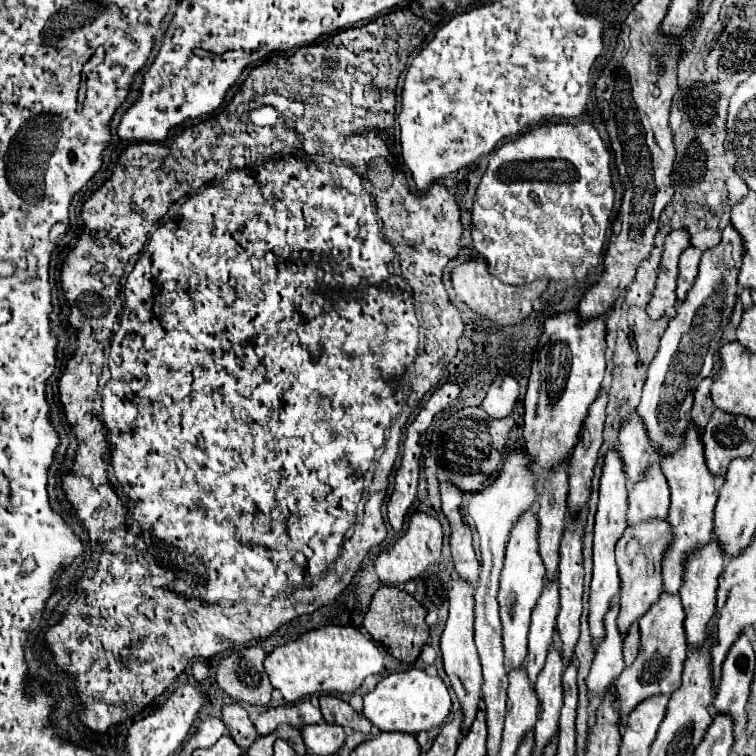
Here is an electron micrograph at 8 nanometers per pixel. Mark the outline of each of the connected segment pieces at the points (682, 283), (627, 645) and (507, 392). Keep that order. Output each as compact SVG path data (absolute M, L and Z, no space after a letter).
M688 247L682 255L680 255L680 273L678 273L678 289L676 295L680 301L686 299L688 291L692 289L696 277L698 277L698 265L700 265L700 257L702 257L702 249L696 247Z
M632 623L626 639L624 639L624 661L626 665L632 665L634 659L638 657L638 649L640 649L640 629L638 623Z
M506 375L506 377L496 379L490 385L482 407L490 417L502 419L512 413L516 401L518 401L518 381L510 375Z

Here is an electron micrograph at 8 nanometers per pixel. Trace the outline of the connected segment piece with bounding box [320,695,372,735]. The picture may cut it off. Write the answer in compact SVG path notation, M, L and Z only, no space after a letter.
M322 695L320 697L320 711L322 711L322 717L326 723L336 723L336 725L342 725L342 727L350 727L354 731L362 731L362 733L370 733L372 729L372 723L356 713L346 701L334 697L334 695Z

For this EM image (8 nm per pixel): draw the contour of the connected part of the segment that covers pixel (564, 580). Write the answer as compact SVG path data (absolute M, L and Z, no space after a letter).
M570 519L566 525L562 543L560 543L560 567L558 567L558 587L560 587L560 613L558 613L558 637L562 643L562 659L568 665L574 657L574 647L580 635L580 615L582 615L582 587L584 587L584 569L582 569L582 527L576 519Z

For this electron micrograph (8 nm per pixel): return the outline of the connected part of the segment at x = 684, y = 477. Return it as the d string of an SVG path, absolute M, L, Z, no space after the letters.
M692 427L686 433L686 443L682 447L682 451L668 455L660 467L662 473L668 479L670 491L672 491L672 505L670 505L670 515L668 515L668 523L670 523L670 531L672 531L672 541L664 553L662 559L662 579L664 579L664 593L670 595L678 595L680 587L684 585L684 565L686 559L700 547L708 545L710 539L710 523L714 517L714 505L716 505L716 491L714 491L714 477L710 475L706 461L704 461L704 445L702 439L698 435L698 429Z

